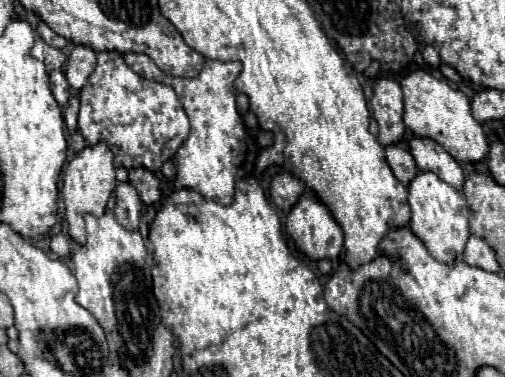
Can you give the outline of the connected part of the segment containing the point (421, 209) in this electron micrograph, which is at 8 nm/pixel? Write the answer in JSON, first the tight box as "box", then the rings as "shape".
{"box":[409,172,471,266],"shape":[[[419,172],[417,178],[409,184],[409,206],[411,206],[411,232],[427,246],[429,254],[453,266],[461,260],[465,244],[471,236],[469,232],[469,208],[459,190],[451,188],[447,182],[439,180],[433,172]]]}

